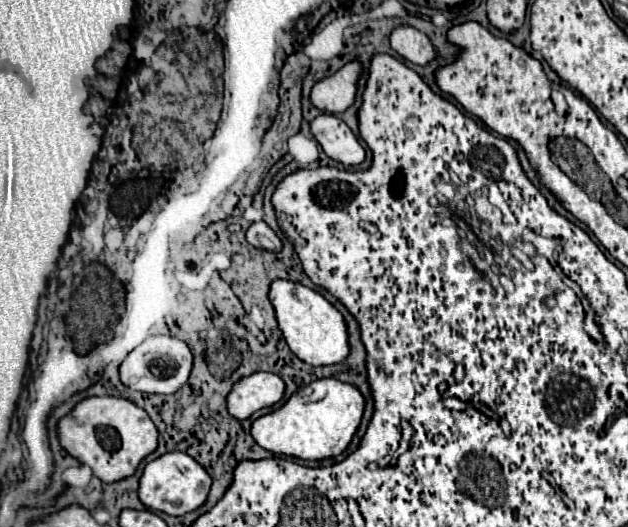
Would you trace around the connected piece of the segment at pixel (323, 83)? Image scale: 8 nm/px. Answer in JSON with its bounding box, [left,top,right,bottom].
[309,62,361,114]

